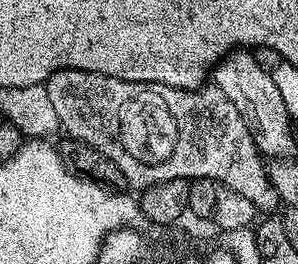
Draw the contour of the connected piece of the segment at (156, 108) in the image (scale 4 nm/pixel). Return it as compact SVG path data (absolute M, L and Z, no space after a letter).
M71 69L57 70L44 85L56 108L59 127L66 130L69 137L86 142L116 164L131 187L145 188L164 180L181 178L211 178L215 184L221 184L230 194L251 207L254 205L258 210L266 210L262 212L279 209L278 193L270 183L267 163L250 135L248 124L244 124L244 116L236 112L232 100L228 100L218 86L207 84L196 90L181 90L155 82L125 82L116 80L111 74Z

